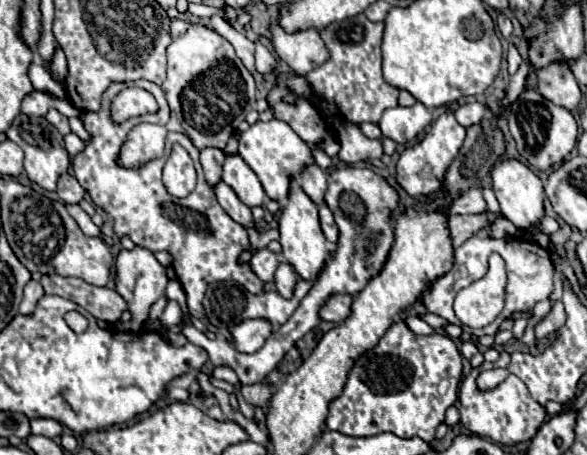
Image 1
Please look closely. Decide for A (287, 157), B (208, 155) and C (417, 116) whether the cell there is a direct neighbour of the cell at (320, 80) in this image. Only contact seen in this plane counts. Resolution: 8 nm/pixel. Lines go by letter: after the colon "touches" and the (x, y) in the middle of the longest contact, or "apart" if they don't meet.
A: apart
B: apart
C: touches (383, 112)

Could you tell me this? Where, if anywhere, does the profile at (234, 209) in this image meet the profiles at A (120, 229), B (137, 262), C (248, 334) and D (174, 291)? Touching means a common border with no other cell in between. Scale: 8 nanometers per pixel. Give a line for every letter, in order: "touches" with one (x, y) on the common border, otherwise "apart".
A: touches (225, 211)
B: apart
C: apart
D: apart

